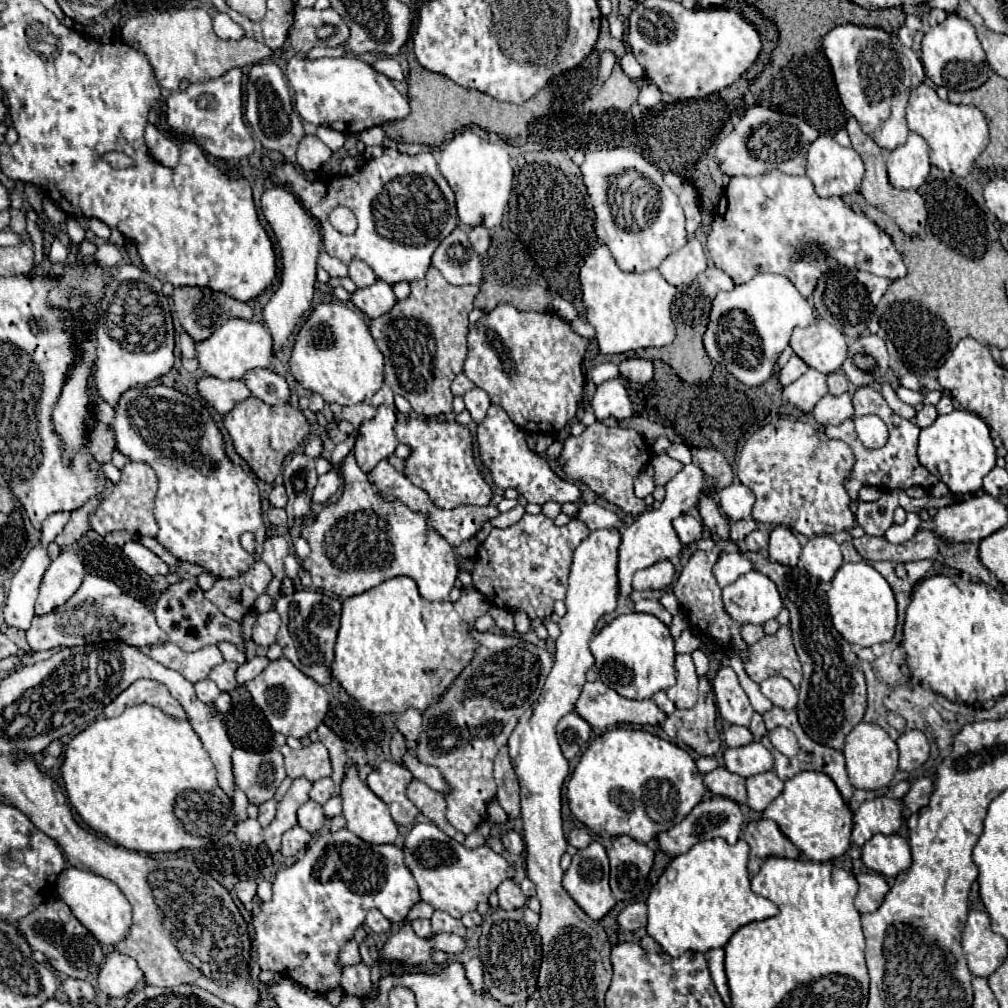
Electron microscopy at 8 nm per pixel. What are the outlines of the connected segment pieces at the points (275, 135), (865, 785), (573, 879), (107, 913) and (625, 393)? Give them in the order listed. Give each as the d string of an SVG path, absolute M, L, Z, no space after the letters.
M273 61L257 63L251 67L249 83L247 83L247 105L245 105L245 117L253 129L255 139L263 143L265 149L275 149L283 153L283 157L293 163L293 155L297 151L297 145L301 143L305 131L299 115L293 111L289 87L283 79L281 69Z
M865 721L857 723L853 731L845 737L843 753L845 753L851 785L857 789L873 791L873 789L887 787L897 771L897 743L877 723L865 723Z
M593 841L585 849L577 851L577 855L571 861L571 867L565 871L563 887L575 899L575 903L595 921L601 919L615 905L615 899L609 889L609 859L607 859L605 847L601 843Z
M67 867L59 873L57 879L57 895L59 899L63 899L73 915L79 919L81 925L85 925L89 929L89 933L101 943L101 945L117 945L121 941L125 941L129 937L129 927L131 927L131 905L127 903L125 895L121 893L121 889L95 873L87 873L87 871L79 871L75 867Z
M619 377L597 385L597 391L591 399L591 407L599 421L607 417L623 421L633 415L633 401L629 397L629 389Z

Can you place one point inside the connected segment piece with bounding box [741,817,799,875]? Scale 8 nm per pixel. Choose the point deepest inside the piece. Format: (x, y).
(763, 836)

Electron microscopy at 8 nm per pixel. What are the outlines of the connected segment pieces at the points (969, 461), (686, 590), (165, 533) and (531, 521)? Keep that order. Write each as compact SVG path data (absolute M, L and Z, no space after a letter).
M955 409L949 415L939 415L937 421L921 429L919 435L919 461L939 477L951 493L975 493L981 489L983 475L995 467L995 445L987 423L965 409Z
M697 551L693 553L693 557L689 559L689 563L685 565L673 593L681 603L681 609L685 613L685 617L689 619L689 623L693 625L695 631L701 631L709 637L713 637L719 645L727 647L727 649L735 649L739 651L739 655L745 659L747 657L747 643L741 639L741 625L737 621L731 619L731 615L725 611L723 601L721 601L721 587L713 575L713 567L717 563L719 555L713 551Z
M155 385L147 389L129 389L121 395L115 407L113 433L117 449L123 455L127 455L131 461L149 463L159 477L159 491L155 497L155 519L159 525L157 541L167 551L171 551L179 561L201 565L203 569L217 573L223 579L239 577L255 563L253 555L249 555L241 547L239 537L245 531L251 531L257 541L257 553L263 551L267 527L263 521L259 489L257 483L227 457L223 447L223 435L219 433L205 405L165 385Z
M523 515L513 527L493 529L485 543L481 543L477 557L473 559L473 581L475 587L487 597L495 607L513 611L523 609L531 619L549 617L553 613L553 603L565 599L567 577L575 547L589 535L589 529L571 519L571 523L557 527L553 519L539 515Z

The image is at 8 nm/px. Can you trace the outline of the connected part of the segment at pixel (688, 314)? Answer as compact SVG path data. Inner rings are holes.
M691 283L691 285L683 285L677 289L677 295L673 299L673 321L675 321L675 327L677 327L677 337L671 345L665 345L661 349L639 349L635 355L637 357L643 357L643 359L649 359L649 361L655 361L655 359L661 359L665 363L669 363L673 367L673 371L687 383L693 383L693 385L699 385L699 383L705 383L711 379L713 375L713 363L703 347L703 333L707 329L707 323L709 323L709 313L711 313L711 299L707 295L703 295L703 291L699 289L697 283Z

